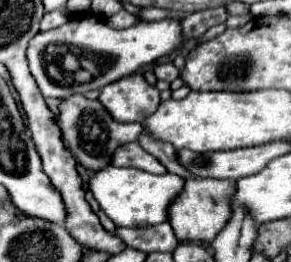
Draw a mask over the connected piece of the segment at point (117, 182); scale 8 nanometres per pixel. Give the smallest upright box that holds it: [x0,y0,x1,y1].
[90,166,184,228]

